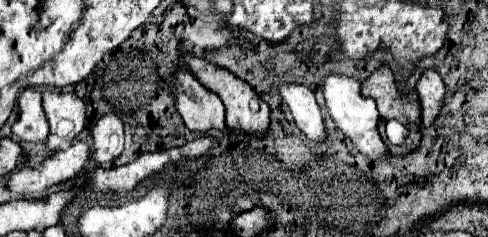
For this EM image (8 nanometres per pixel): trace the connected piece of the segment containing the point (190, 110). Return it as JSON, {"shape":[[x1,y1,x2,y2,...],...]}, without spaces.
{"shape":[[179,68,175,72,173,84,175,84,177,110,189,130,227,132,225,108,215,92,201,86,201,82,185,68]]}

